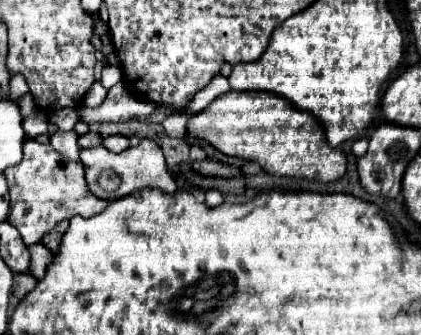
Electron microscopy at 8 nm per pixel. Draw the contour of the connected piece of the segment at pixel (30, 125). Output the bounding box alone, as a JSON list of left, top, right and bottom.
[24,114,48,138]

